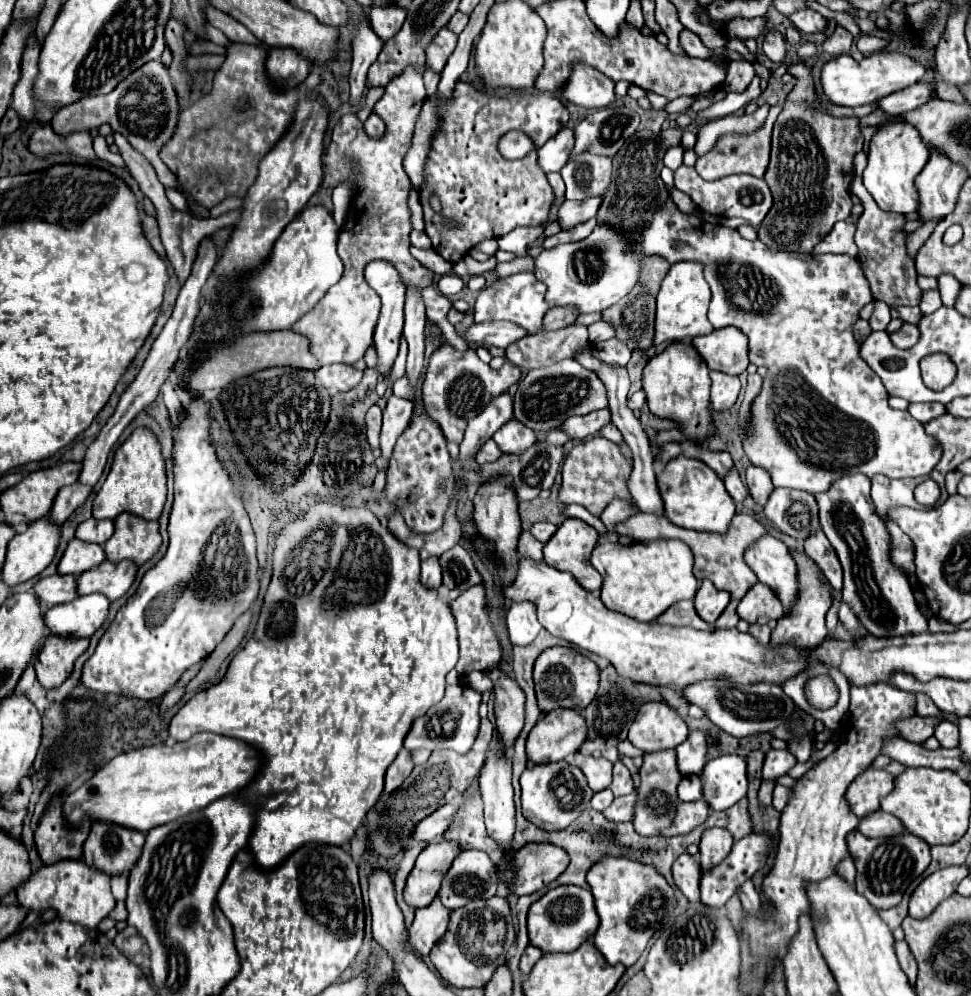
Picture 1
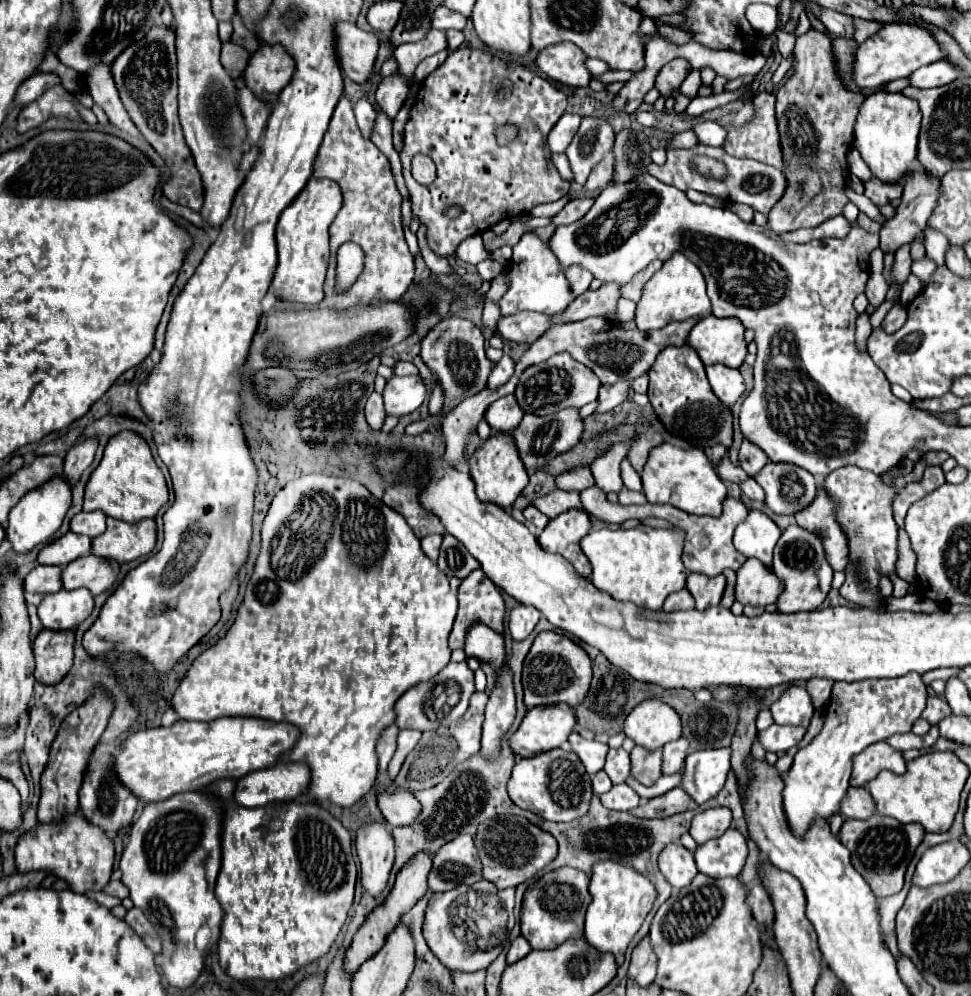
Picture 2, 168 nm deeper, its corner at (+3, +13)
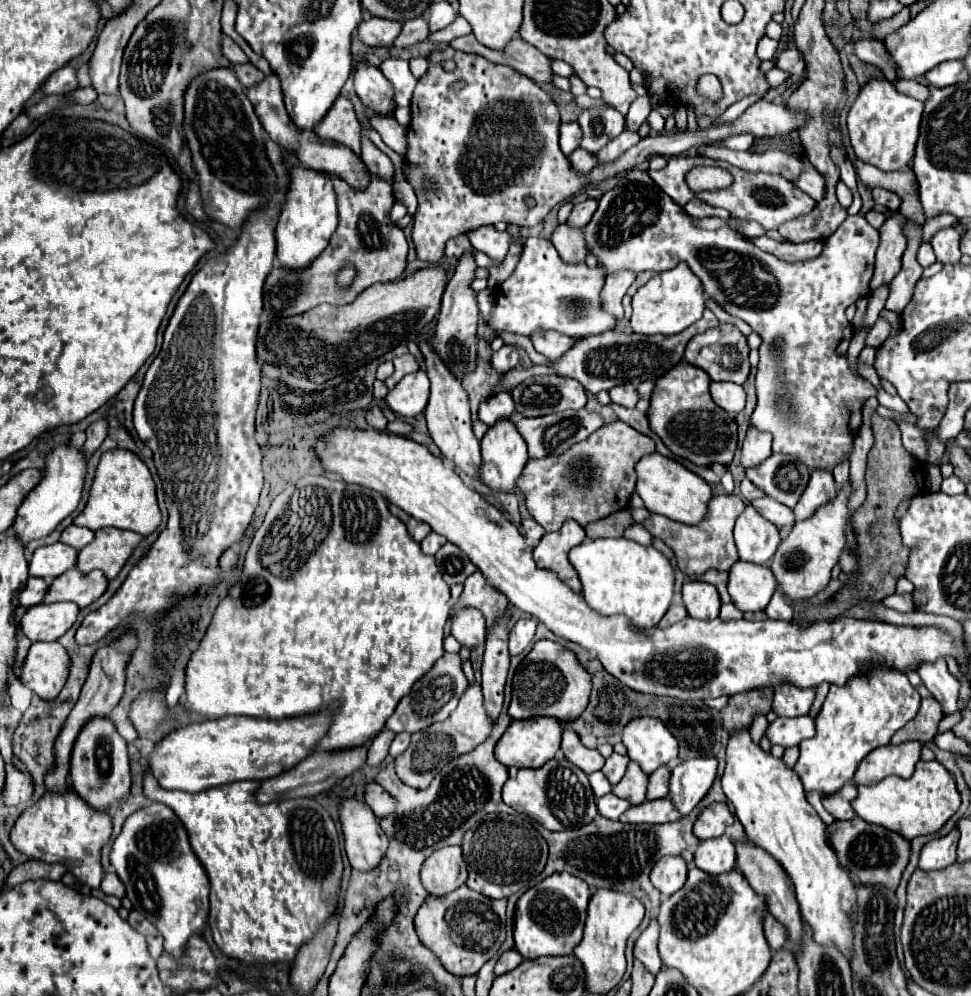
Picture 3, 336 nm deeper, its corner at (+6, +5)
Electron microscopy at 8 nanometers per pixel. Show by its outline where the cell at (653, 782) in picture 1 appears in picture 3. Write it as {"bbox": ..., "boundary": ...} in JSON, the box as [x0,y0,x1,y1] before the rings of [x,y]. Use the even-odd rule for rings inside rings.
{"bbox":[613,761,649,805],"boundary":[[[631,761],[627,765],[623,779],[613,787],[613,793],[617,797],[627,799],[631,805],[639,805],[647,797],[647,783],[649,783],[649,775],[645,775],[643,769],[635,761]]]}

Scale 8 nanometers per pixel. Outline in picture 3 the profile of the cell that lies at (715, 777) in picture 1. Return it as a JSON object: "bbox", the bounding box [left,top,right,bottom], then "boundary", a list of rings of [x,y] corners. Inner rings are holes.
{"bbox":[669,757,719,815],"boundary":[[[715,757],[687,759],[673,767],[669,781],[671,801],[683,815],[689,815],[709,793],[717,777],[717,767],[719,763]]]}

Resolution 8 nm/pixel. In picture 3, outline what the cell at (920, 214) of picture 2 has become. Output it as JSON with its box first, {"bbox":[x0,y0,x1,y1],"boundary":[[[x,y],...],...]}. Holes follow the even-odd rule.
{"bbox":[871,213,907,289],"boundary":[[[891,213],[891,217],[881,225],[881,243],[877,249],[877,261],[875,261],[875,273],[871,279],[871,289],[877,289],[883,283],[891,283],[891,279],[901,269],[901,257],[907,249],[907,235],[905,235],[907,217],[897,213]]]}

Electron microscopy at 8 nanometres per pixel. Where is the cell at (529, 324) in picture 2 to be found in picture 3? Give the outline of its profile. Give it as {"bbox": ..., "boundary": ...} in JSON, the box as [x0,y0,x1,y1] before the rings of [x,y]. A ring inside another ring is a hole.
{"bbox":[529,331,573,359],"boundary":[[[535,331],[535,333],[529,335],[529,339],[531,339],[535,351],[541,353],[541,355],[545,355],[547,359],[557,359],[557,357],[563,355],[563,353],[571,347],[571,343],[573,343],[571,337],[561,335],[561,333],[557,333],[557,331]]]}

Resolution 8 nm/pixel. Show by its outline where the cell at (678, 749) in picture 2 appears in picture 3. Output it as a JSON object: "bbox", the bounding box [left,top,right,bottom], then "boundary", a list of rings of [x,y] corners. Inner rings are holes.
{"bbox":[647,765,671,799],"boundary":[[[661,765],[657,771],[649,775],[649,789],[647,789],[647,799],[661,799],[661,797],[670,797],[669,779],[671,777],[671,767]]]}

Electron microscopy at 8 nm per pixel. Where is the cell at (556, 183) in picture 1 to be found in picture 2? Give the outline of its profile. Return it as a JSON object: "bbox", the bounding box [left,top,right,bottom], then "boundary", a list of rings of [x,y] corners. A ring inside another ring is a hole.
{"bbox":[552,153,572,181],"boundary":[[[560,153],[560,155],[552,155],[552,163],[556,165],[556,169],[560,171],[560,175],[562,175],[566,181],[572,181],[572,169],[570,169],[568,157],[566,157],[564,153]]]}

